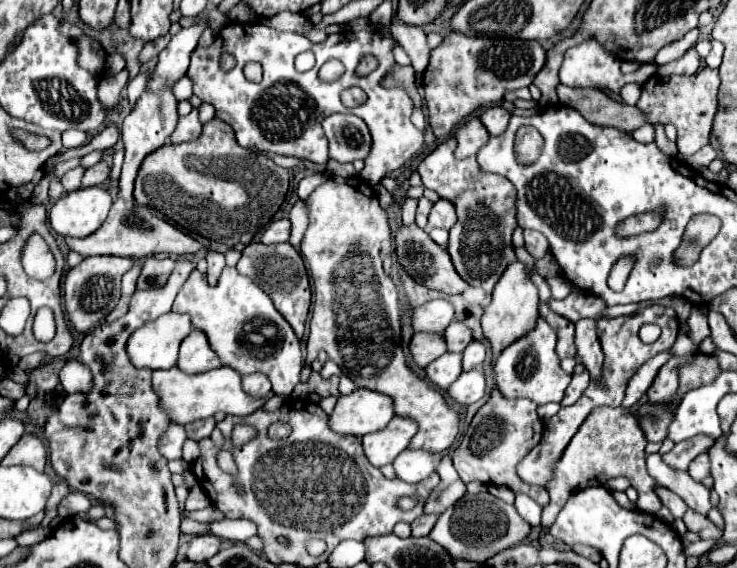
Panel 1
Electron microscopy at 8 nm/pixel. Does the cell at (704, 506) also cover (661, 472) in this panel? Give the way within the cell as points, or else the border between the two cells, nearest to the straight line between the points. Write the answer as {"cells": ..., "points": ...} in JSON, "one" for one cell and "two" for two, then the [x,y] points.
{"cells":"one","points":[[701,502]]}

